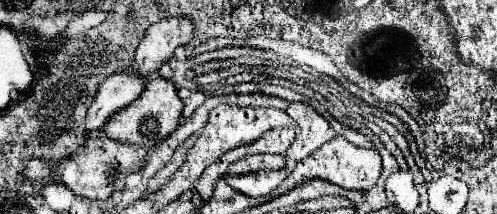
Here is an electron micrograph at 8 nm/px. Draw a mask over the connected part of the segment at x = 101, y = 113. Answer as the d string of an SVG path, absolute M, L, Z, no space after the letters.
M120 71L102 81L86 115L86 133L102 129L110 115L138 99L144 91L144 81L146 79L136 71Z

